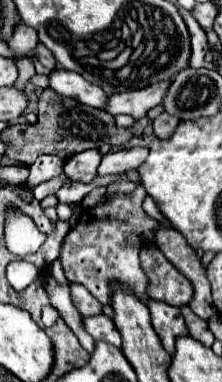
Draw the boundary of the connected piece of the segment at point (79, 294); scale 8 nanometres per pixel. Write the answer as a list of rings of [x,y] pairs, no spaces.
[[[69,283],[69,291],[71,291],[71,299],[73,305],[77,307],[77,311],[87,317],[87,315],[99,315],[101,313],[101,303],[79,283]]]

